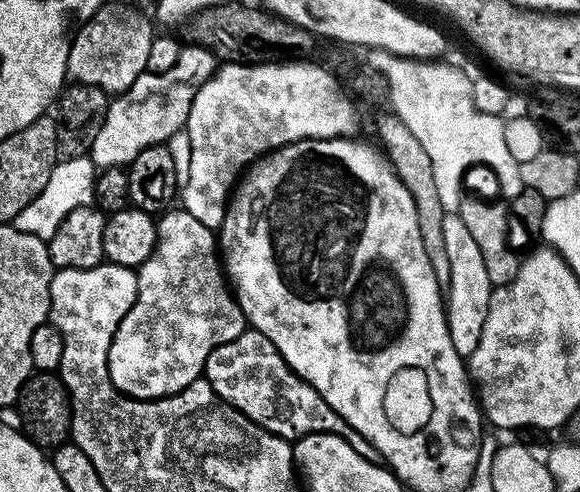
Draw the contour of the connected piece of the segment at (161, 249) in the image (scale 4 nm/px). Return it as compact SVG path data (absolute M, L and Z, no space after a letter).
M169 209L159 216L156 248L136 271L136 280L138 293L134 305L126 317L122 317L110 341L108 372L110 381L123 395L131 399L161 399L186 389L186 385L201 378L206 357L210 357L215 347L234 341L234 337L246 330L246 320L226 278L213 228L202 225L202 221L189 211Z

